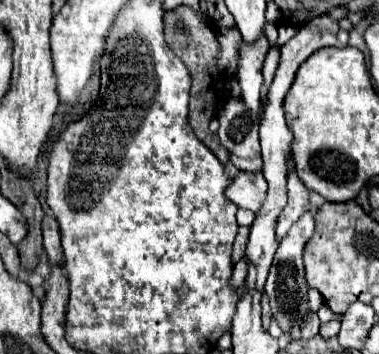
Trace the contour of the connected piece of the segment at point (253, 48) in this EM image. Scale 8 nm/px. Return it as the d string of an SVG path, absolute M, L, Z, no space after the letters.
M260 36L256 42L240 42L238 48L238 82L242 86L242 100L246 108L252 112L260 110L260 92L264 79L262 75L263 63L272 48L272 42L266 36Z

